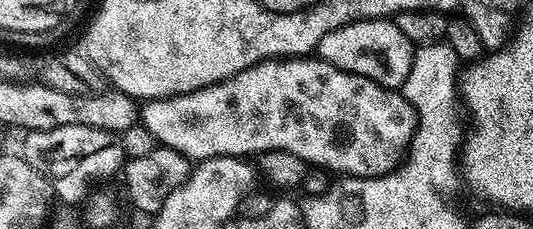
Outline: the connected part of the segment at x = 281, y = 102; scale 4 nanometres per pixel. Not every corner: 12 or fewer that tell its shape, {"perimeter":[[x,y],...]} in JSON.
{"perimeter":[[318,57],[148,99],[156,144],[388,175],[419,119]]}

